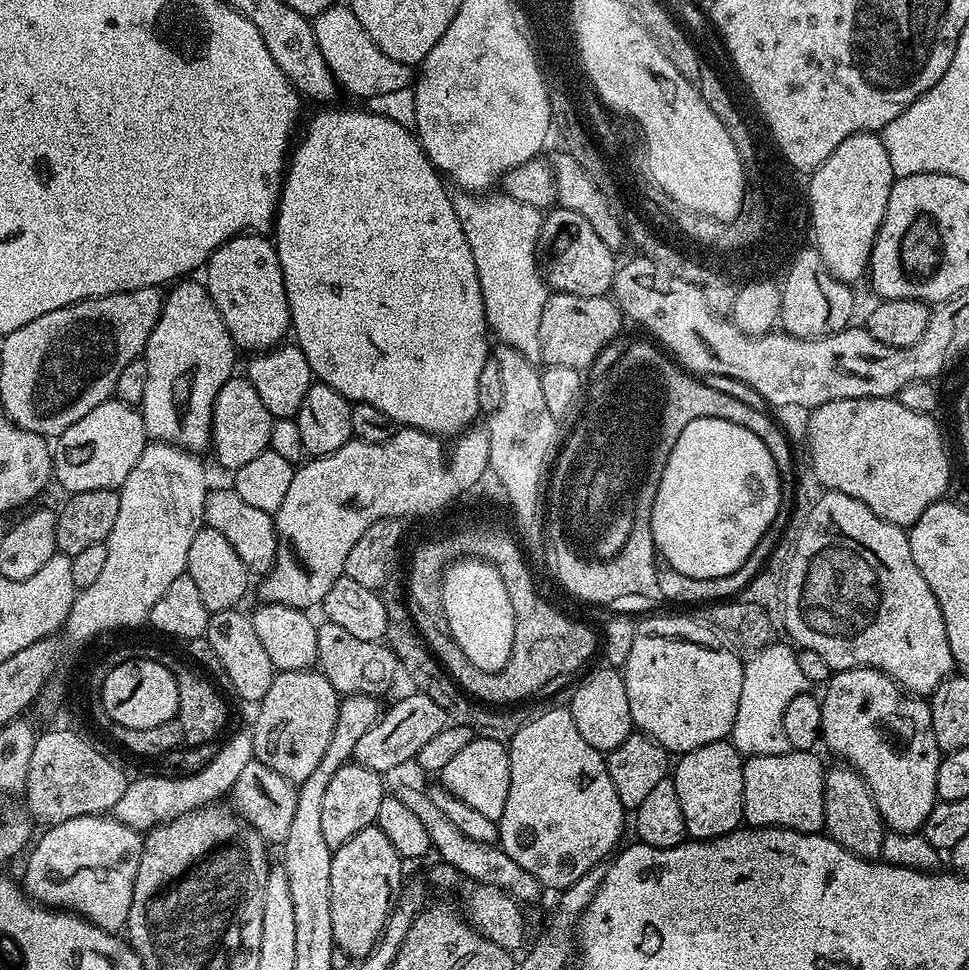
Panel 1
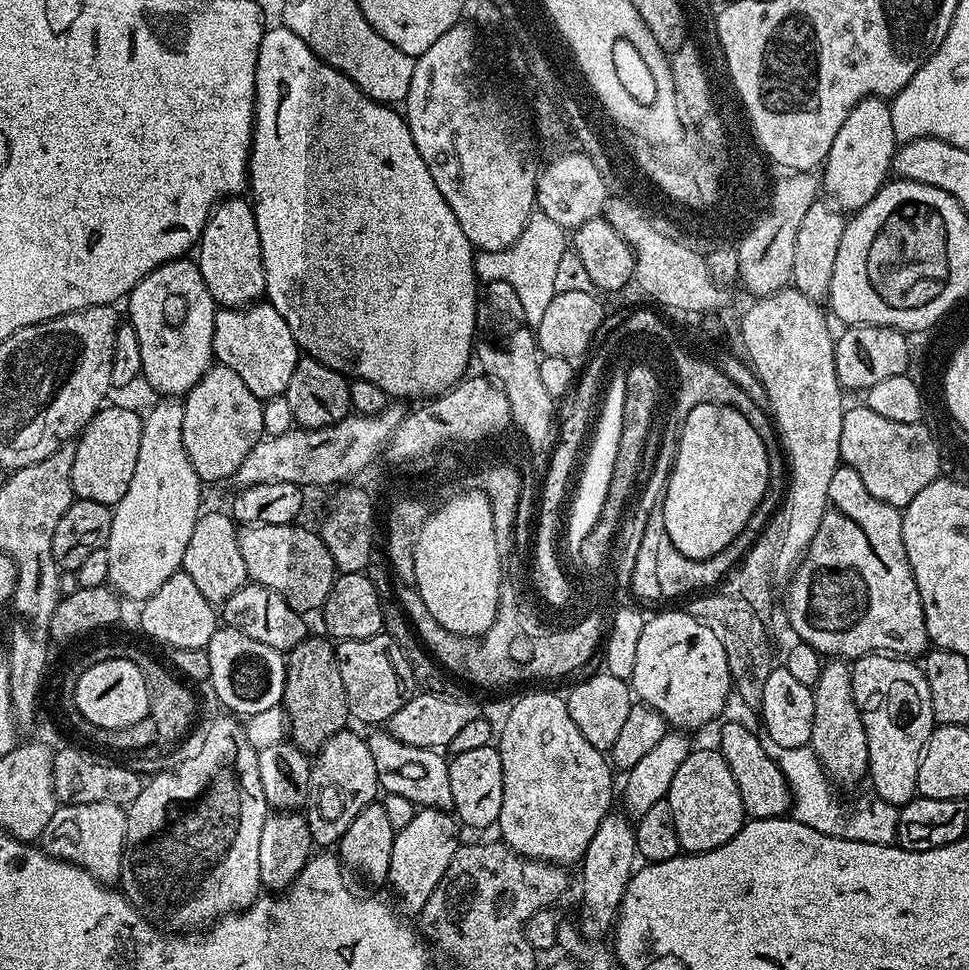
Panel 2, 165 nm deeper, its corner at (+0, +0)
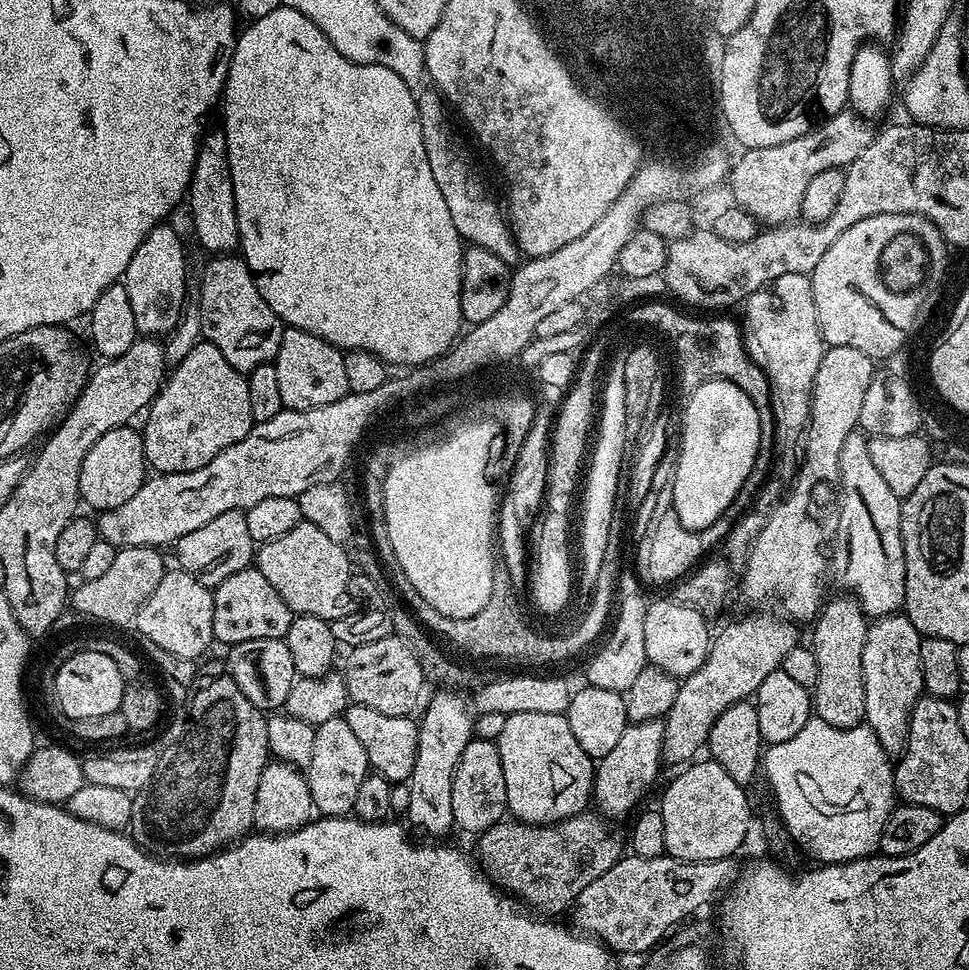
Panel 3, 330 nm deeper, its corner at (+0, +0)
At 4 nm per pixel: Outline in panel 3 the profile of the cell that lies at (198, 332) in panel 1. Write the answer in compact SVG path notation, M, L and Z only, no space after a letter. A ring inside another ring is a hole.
M161 222L154 230L150 230L150 234L146 234L146 238L142 238L142 246L134 250L134 258L130 258L130 266L126 266L122 277L126 295L130 297L130 306L134 310L136 331L144 338L167 337L168 333L174 330L189 295L188 256L184 253L184 244L180 241L179 234L170 225L171 223Z

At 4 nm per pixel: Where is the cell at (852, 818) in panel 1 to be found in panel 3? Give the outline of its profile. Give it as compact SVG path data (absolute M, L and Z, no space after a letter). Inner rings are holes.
M836 594L815 617L810 647L818 662L818 682L812 692L815 719L835 728L855 728L864 720L866 686L862 674L862 650L866 646L869 617L865 616L855 596Z

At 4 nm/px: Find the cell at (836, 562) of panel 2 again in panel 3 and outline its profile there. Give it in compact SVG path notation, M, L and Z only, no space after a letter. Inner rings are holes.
M863 431L851 432L842 442L842 450L838 453L840 467L840 513L836 536L830 545L830 580L837 584L837 589L855 596L865 616L891 616L899 613L904 606L906 594L906 562L904 561L904 547L900 533L900 506L901 497L886 486L882 473L874 466L870 458L869 437Z

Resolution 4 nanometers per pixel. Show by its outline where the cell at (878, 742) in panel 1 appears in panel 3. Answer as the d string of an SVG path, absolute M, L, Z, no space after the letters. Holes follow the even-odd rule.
M903 614L878 616L868 625L866 646L862 650L862 674L866 686L864 720L889 758L903 753L904 745L908 743L910 714L924 692L921 639L914 622Z

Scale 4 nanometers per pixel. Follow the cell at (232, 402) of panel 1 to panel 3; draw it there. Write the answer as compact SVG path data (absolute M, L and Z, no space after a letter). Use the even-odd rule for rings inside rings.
M207 342L198 343L194 350L190 350L190 354L186 354L186 358L182 358L182 362L178 362L176 368L167 373L164 383L160 385L160 393L148 405L143 420L144 458L153 473L198 470L198 466L206 466L210 458L218 458L222 450L234 446L234 442L242 442L242 438L250 434L254 421L250 414L247 375L234 370L218 346Z

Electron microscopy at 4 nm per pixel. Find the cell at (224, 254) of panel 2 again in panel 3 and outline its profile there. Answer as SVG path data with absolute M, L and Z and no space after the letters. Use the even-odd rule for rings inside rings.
M205 131L200 141L200 153L196 155L196 165L192 167L192 181L188 187L186 204L192 207L192 224L196 227L196 240L208 251L208 254L232 254L239 249L240 235L238 234L238 218L234 202L234 182L230 178L228 147L223 131Z

